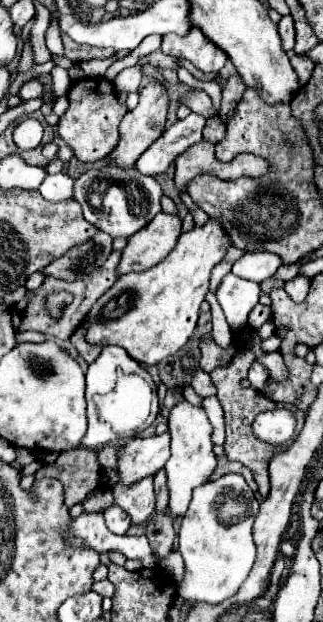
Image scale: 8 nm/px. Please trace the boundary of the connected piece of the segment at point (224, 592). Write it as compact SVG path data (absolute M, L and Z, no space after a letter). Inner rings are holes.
M224 474L194 490L178 532L178 552L184 558L184 580L178 584L180 598L218 604L238 592L256 558L252 524L258 514L258 504L240 474Z

